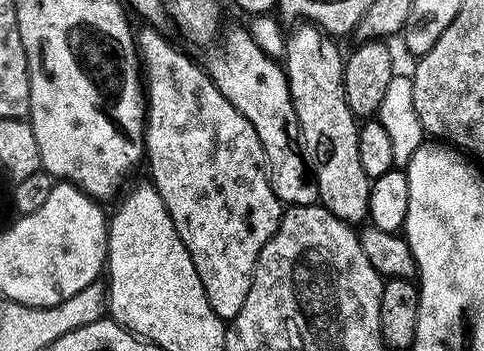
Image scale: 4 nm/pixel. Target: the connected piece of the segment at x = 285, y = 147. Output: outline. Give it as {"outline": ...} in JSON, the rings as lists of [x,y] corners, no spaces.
{"outline":[[[236,26],[225,32],[220,47],[206,61],[206,69],[218,92],[222,92],[222,96],[226,96],[226,100],[230,100],[230,104],[234,104],[234,108],[238,108],[238,112],[242,112],[242,116],[254,124],[254,132],[258,132],[258,140],[262,140],[264,161],[274,196],[278,196],[285,207],[317,205],[320,193],[290,129],[296,117],[283,65],[273,55],[262,52],[252,38],[251,29],[244,27],[243,30]]]}

